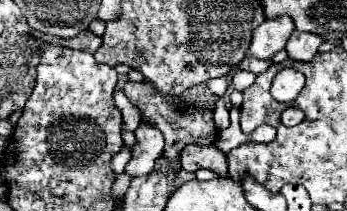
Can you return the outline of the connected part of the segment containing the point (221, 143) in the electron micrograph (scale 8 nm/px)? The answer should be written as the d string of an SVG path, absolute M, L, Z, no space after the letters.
M238 108L230 110L230 120L232 120L230 128L222 130L218 134L218 140L214 142L224 154L228 154L230 150L238 148L238 144L242 144L246 140L246 134L240 130L240 112L238 112Z

